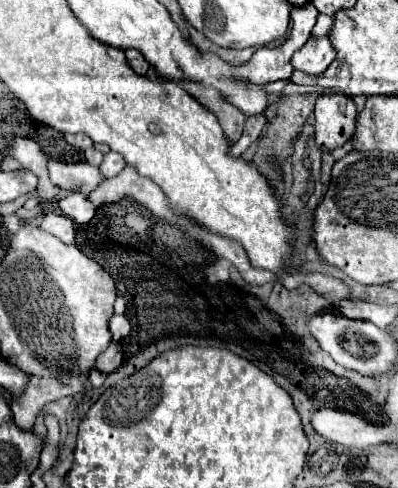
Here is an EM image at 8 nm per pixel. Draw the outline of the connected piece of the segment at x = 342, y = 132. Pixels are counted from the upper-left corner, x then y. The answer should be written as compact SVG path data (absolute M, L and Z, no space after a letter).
M323 93L315 105L317 147L333 151L349 141L355 131L357 107L345 93Z

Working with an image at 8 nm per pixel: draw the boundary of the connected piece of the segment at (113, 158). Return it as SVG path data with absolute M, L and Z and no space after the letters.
M115 151L107 153L105 159L103 159L103 163L99 165L101 173L103 173L107 179L109 179L109 177L115 177L117 173L121 173L123 167L125 167L125 159L123 159L121 153L115 153Z

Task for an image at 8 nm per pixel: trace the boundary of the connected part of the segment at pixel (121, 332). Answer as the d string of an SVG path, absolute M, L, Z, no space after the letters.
M113 315L109 321L109 331L111 331L113 341L121 341L131 333L131 323L125 315Z

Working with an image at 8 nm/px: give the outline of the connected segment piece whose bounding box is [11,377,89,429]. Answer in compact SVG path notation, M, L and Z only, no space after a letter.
M29 377L27 387L21 395L11 395L11 409L15 421L23 429L33 429L37 413L45 407L45 403L55 401L57 397L67 397L79 393L89 383L87 377L73 377L71 381Z

